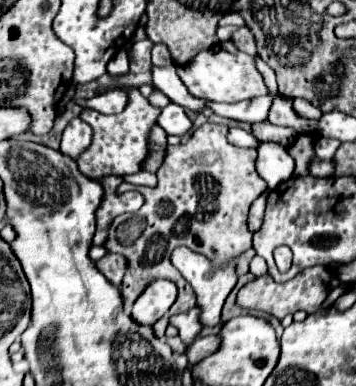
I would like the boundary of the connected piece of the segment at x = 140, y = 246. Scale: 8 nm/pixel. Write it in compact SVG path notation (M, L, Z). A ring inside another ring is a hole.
M203 124L199 126L185 144L169 146L163 166L159 168L159 184L155 188L147 186L133 186L123 182L117 192L137 190L143 194L145 204L135 214L145 218L147 226L143 234L137 238L133 246L123 246L117 240L117 226L123 224L129 216L123 214L115 218L111 224L109 240L105 248L109 252L119 252L127 256L129 268L127 276L121 284L125 312L131 312L133 302L143 292L143 288L157 278L167 278L177 284L179 296L177 302L171 306L169 314L187 312L197 304L195 292L187 280L181 278L179 270L171 264L171 252L177 246L187 246L193 252L201 252L207 258L215 260L217 264L225 264L233 256L239 256L247 248L251 248L251 230L247 228L247 212L251 202L267 190L267 182L255 170L257 150L237 148L227 142L227 126L223 124ZM175 206L175 212L171 212Z

